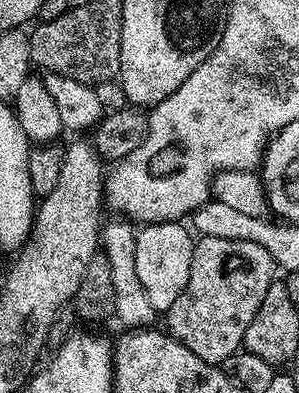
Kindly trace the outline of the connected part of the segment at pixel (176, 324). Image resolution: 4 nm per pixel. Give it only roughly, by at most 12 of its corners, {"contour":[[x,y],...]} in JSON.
{"contour":[[197,238],[167,334],[222,365],[277,278],[254,241]]}

